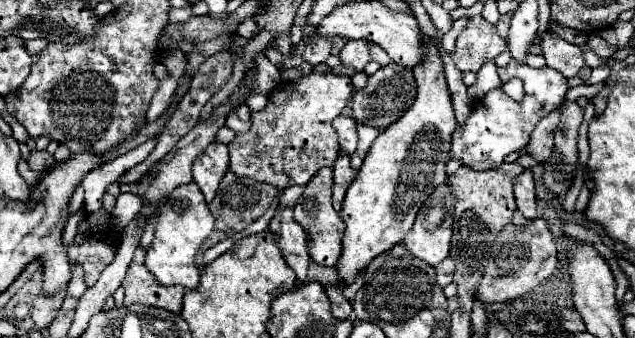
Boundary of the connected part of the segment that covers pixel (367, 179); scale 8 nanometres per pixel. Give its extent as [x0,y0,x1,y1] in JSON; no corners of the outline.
[336,35,456,287]

